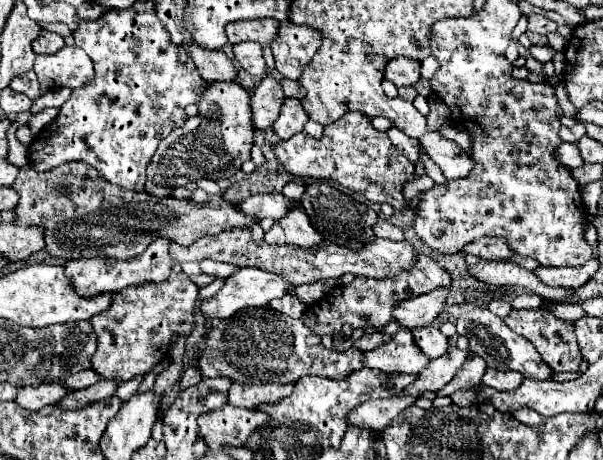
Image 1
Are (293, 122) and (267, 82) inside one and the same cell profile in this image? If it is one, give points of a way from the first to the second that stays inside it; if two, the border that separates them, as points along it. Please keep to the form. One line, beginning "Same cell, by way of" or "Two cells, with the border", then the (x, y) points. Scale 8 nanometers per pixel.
Two cells, with the border (272, 126), (275, 123), (275, 120), (277, 120), (278, 115), (280, 114), (280, 109), (283, 100), (286, 97)

